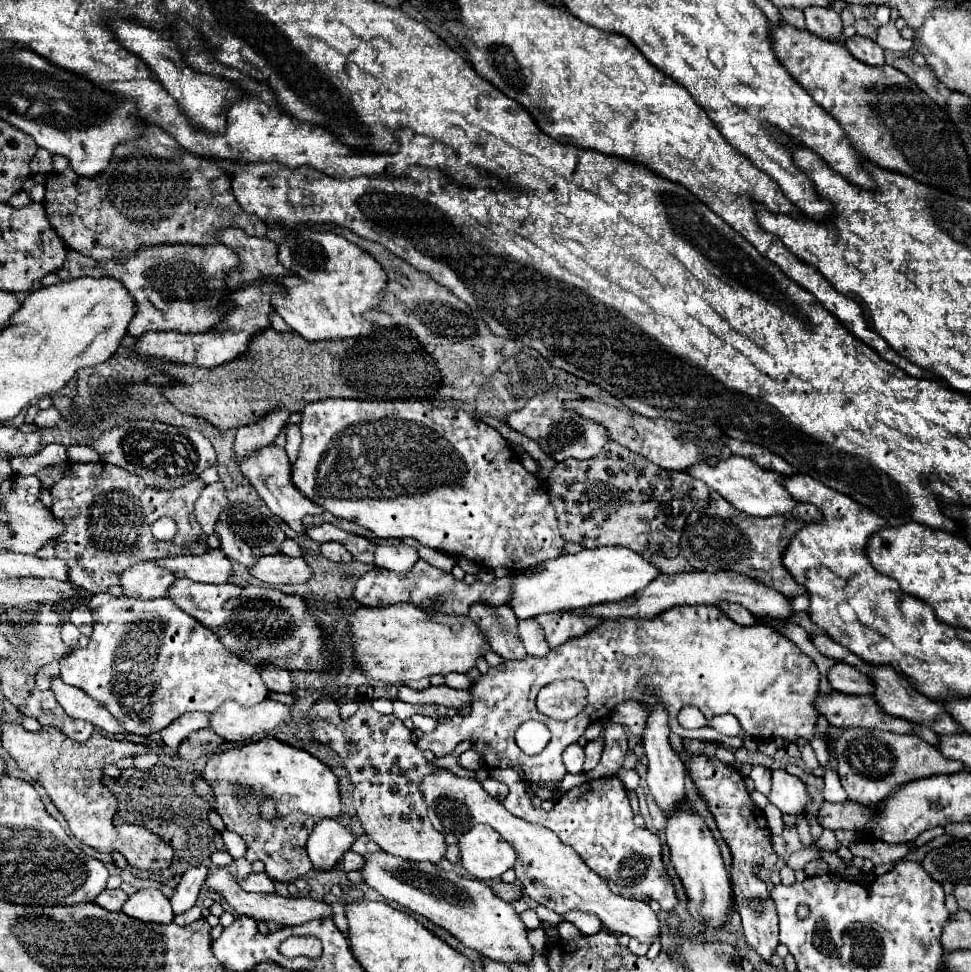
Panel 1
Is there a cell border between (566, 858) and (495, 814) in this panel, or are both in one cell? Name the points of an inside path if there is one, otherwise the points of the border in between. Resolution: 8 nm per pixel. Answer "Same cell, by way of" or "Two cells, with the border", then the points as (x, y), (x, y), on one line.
Same cell, by way of (531, 835)

